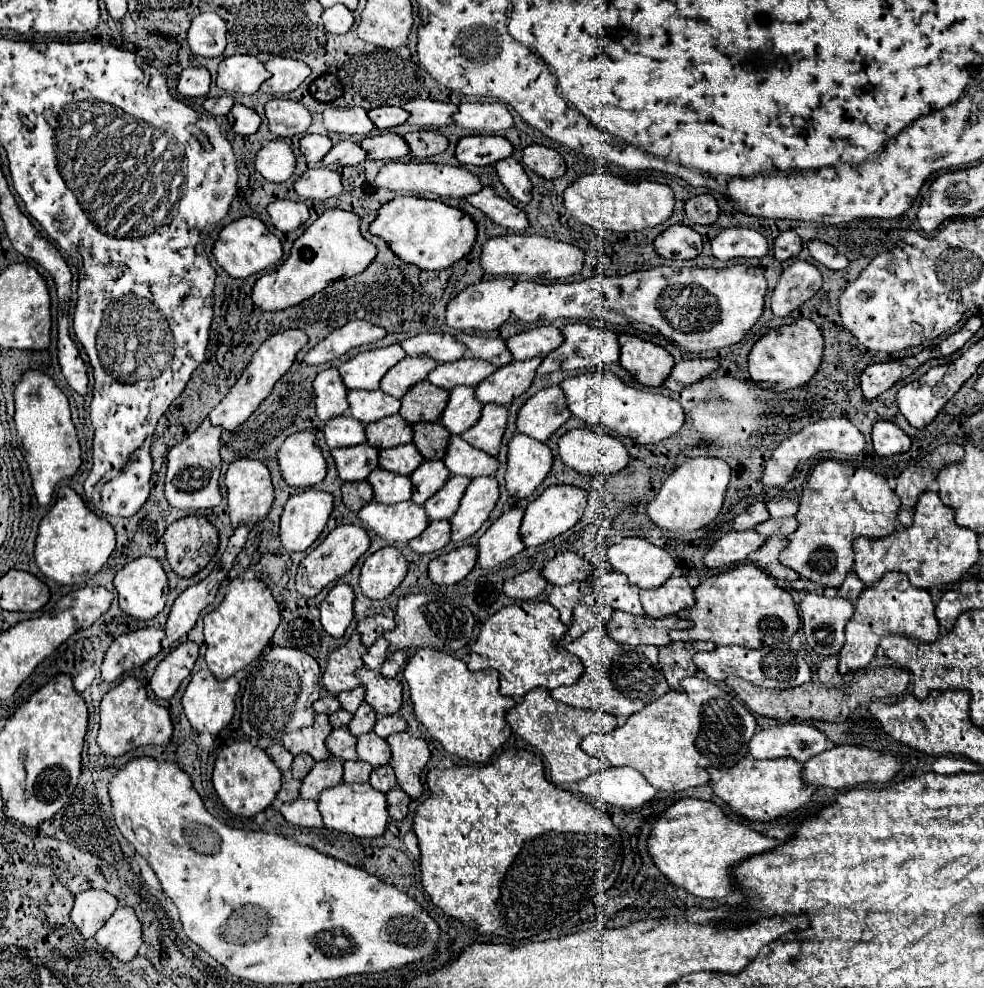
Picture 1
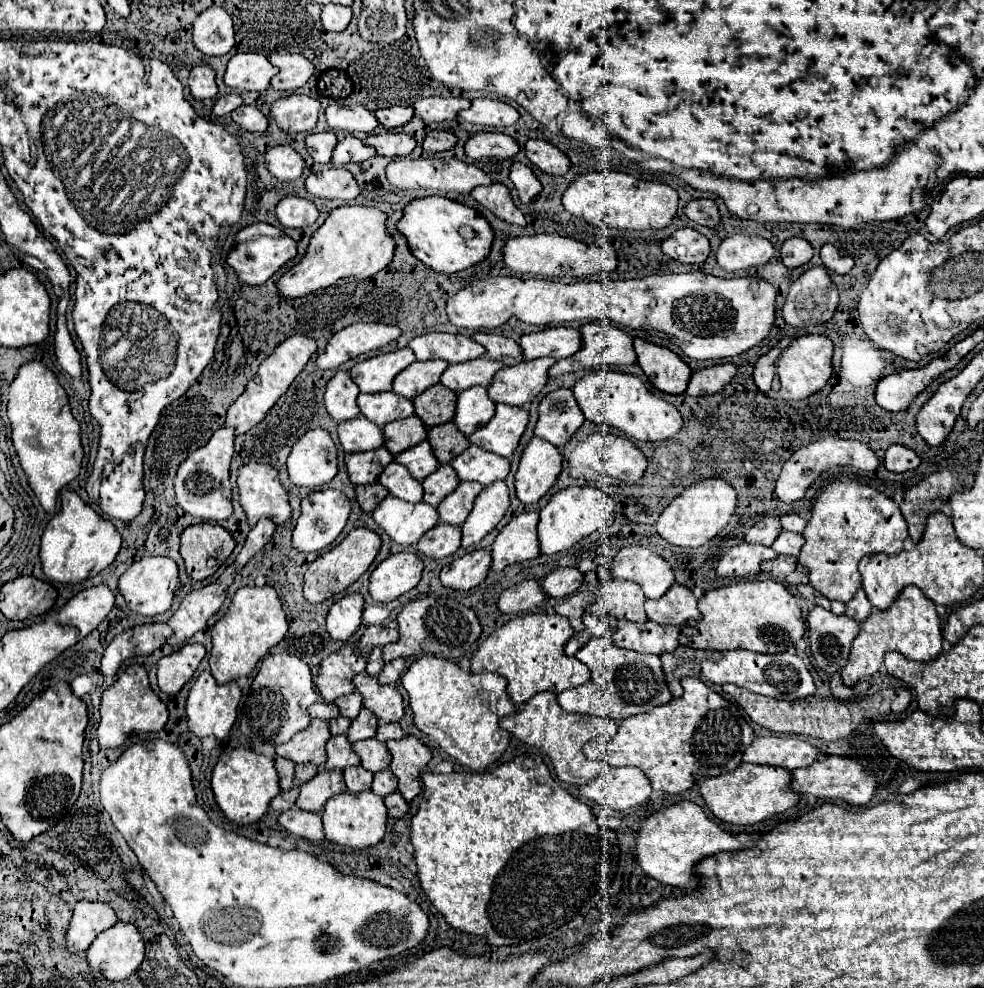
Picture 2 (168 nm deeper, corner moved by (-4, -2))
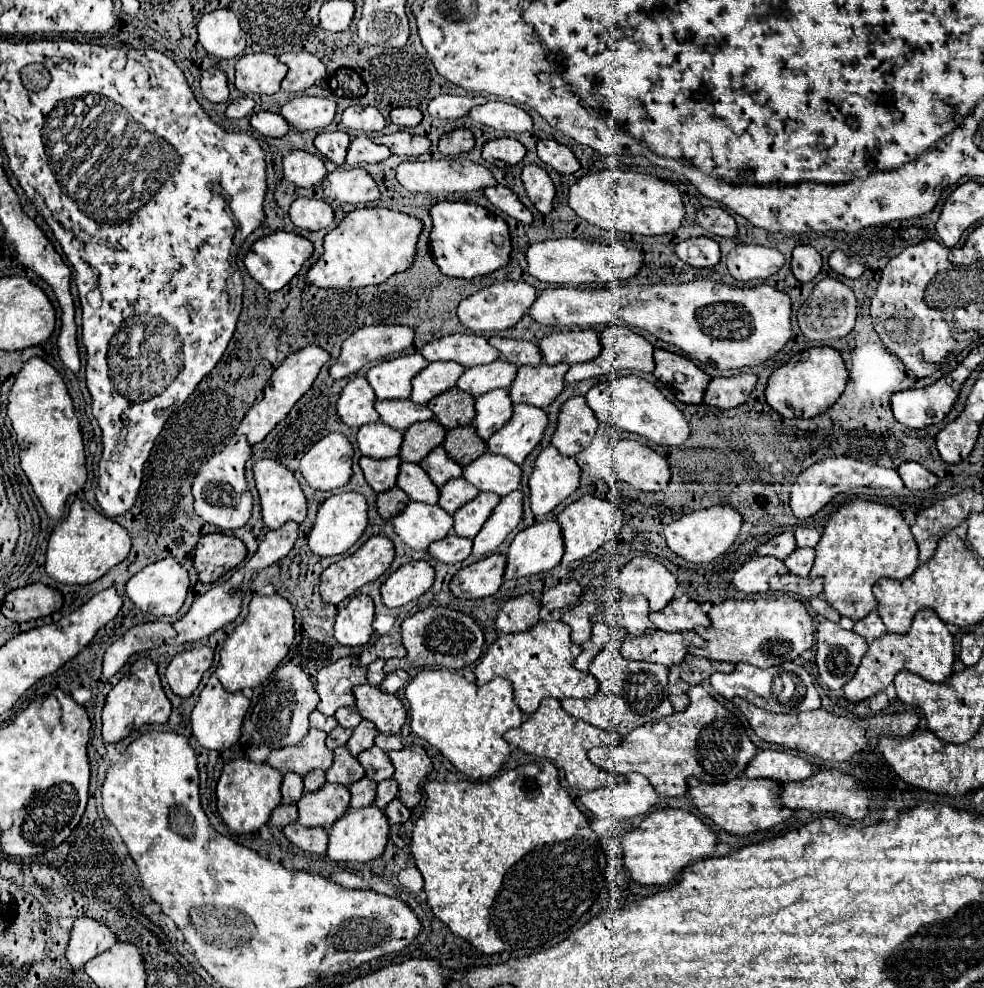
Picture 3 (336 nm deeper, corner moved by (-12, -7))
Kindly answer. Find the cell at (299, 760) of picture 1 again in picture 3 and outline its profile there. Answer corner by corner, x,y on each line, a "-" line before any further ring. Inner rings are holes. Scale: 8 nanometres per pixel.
312,770
304,776
304,790
314,792
326,784
326,772
324,770

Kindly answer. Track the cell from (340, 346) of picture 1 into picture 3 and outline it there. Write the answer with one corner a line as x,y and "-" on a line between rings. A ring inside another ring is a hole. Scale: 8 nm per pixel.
364,326
342,342
340,358
330,366
330,374
332,378
346,378
368,362
406,350
412,338
414,332
408,326

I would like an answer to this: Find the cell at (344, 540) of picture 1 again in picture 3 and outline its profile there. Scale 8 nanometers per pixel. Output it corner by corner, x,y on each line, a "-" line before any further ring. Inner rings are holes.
370,536
354,554
346,556
340,562
328,566
320,576
320,596
326,604
340,604
350,594
354,594
360,586
380,578
394,560
394,544
386,536

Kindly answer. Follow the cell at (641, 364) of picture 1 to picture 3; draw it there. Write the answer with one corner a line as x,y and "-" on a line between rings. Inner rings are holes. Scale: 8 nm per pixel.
654,350
654,376
674,390
674,396
686,404
700,404
710,376
704,374
694,362
674,352

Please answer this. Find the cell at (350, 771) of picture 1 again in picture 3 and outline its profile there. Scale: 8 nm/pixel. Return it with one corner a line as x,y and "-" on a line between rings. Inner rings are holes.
362,778
358,782
352,782
350,794
352,794
352,800
350,800
352,808
370,806
370,804
374,804
374,798
376,798
376,782
372,782
370,778

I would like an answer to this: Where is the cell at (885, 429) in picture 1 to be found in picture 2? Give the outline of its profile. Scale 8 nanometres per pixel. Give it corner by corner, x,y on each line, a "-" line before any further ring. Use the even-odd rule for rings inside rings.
892,445
888,447
888,453
884,457
884,467
892,473
904,473
912,471
920,465
920,457
912,453
910,449
904,449
904,445

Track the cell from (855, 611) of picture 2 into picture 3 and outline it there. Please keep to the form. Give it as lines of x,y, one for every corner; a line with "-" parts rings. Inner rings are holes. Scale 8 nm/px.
872,612
854,624
854,632
858,632
866,640
874,640
874,638
886,634
886,626
884,626
882,618
876,612

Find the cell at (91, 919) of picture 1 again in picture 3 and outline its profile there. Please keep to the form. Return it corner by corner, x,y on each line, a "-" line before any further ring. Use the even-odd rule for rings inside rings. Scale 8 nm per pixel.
82,916
74,920
72,938
66,948
66,958
74,968
82,968
90,958
102,954
116,942
116,934
112,934
112,930
104,926
104,922
96,922
94,918

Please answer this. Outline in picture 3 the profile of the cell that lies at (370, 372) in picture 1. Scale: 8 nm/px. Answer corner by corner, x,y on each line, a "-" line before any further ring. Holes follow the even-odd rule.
420,352
398,356
386,362
380,362
372,366
366,374
370,386
374,388
376,398
380,400
396,400
396,398
408,398
410,396
410,380
426,368
428,362
424,362

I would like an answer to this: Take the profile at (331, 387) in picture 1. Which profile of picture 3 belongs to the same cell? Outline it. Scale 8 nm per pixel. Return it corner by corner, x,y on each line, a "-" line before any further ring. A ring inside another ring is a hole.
352,378
340,398
338,398
338,414
340,420
350,426
350,428
360,428
364,424
376,422
378,420
378,412
374,410
374,390
368,384
366,378

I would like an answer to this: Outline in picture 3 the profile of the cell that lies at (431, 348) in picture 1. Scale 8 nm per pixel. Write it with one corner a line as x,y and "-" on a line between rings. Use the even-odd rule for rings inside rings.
452,334
440,340
428,342
422,348
422,356
428,362
452,360
466,368
490,364
492,360
500,358
498,350
492,348
484,336
474,336
474,334

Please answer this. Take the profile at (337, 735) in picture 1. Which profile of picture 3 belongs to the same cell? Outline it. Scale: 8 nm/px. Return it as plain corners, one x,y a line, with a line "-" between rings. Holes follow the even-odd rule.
340,746
334,750
334,764
326,772
326,780
330,784
344,784
350,786
350,782
356,782
364,778
364,768
356,760
356,756
350,754
346,746

